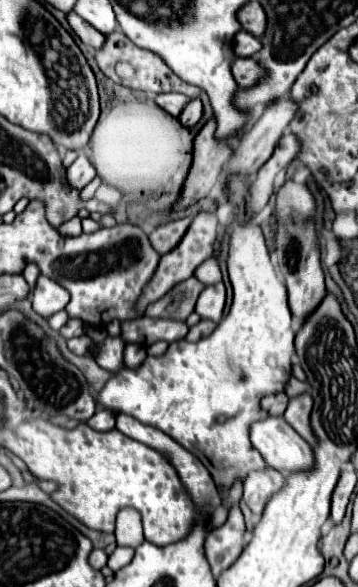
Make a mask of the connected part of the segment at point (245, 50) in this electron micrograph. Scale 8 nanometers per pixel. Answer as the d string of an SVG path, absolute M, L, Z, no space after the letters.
M240 31L240 33L234 37L234 53L236 53L238 57L254 57L260 49L262 49L260 39L254 37L254 35L248 33L248 31Z

